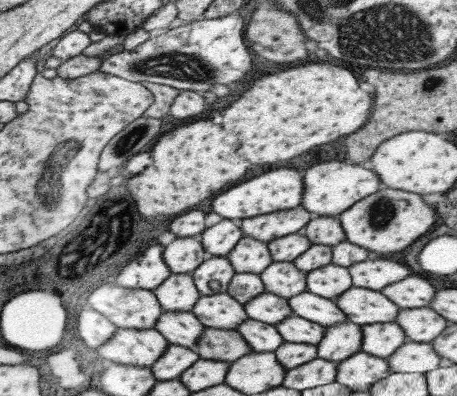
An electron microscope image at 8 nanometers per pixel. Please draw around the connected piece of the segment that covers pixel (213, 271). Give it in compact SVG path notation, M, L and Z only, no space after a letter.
M208 256L190 274L195 288L202 296L224 293L235 271L232 271L232 266L224 257Z

